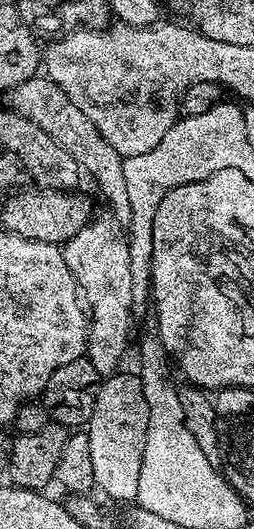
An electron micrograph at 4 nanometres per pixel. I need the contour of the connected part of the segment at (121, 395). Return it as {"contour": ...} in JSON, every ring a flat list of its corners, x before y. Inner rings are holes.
{"contour":[[119,371,99,384,95,407,88,424,88,447,92,447,92,471,95,486,114,501,130,503,137,498,140,463,148,435,148,403,144,399,141,376]]}

